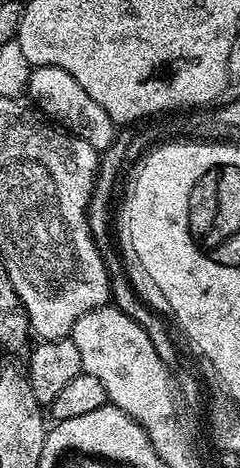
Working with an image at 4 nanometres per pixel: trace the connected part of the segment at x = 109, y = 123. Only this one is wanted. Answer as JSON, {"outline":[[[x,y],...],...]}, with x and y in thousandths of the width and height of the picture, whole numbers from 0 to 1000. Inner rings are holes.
{"outline":[[[225,139],[150,141],[121,160],[108,190],[142,220],[133,222],[225,265],[308,293],[338,293],[375,306],[388,318],[429,323],[458,312],[488,286],[479,261],[446,246],[446,237],[413,226],[413,220],[350,194],[279,152]]]}

